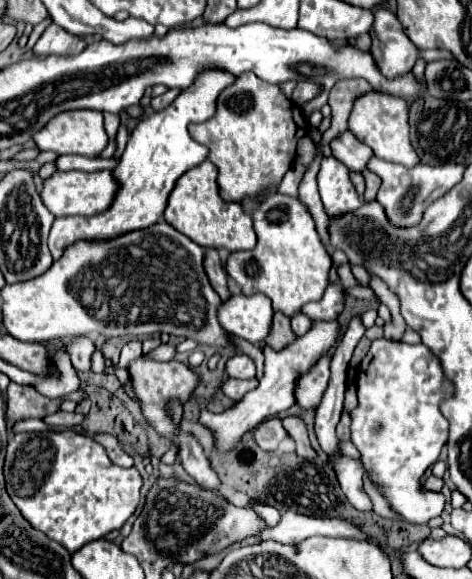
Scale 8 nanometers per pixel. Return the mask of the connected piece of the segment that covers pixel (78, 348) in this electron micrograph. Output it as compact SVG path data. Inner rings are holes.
M73 337L71 341L67 341L67 351L75 369L91 369L91 353L95 351L95 345L89 337Z

